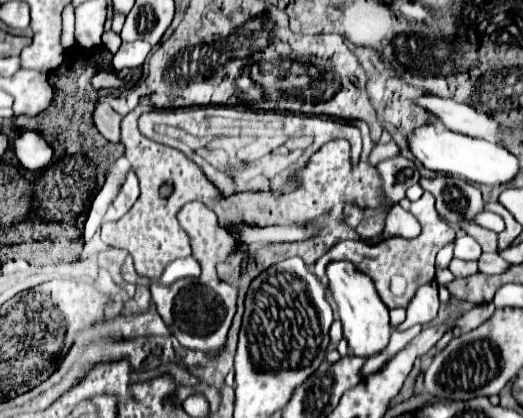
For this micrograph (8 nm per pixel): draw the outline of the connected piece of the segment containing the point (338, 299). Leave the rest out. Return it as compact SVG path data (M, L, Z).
M346 260L330 262L326 266L326 276L328 276L328 290L334 298L334 304L336 304L338 314L340 314L342 334L348 340L348 346L350 346L352 354L368 358L368 356L374 356L374 354L382 352L384 346L390 340L392 328L390 328L388 308L378 298L374 282L366 274L356 270L354 264L350 264Z

